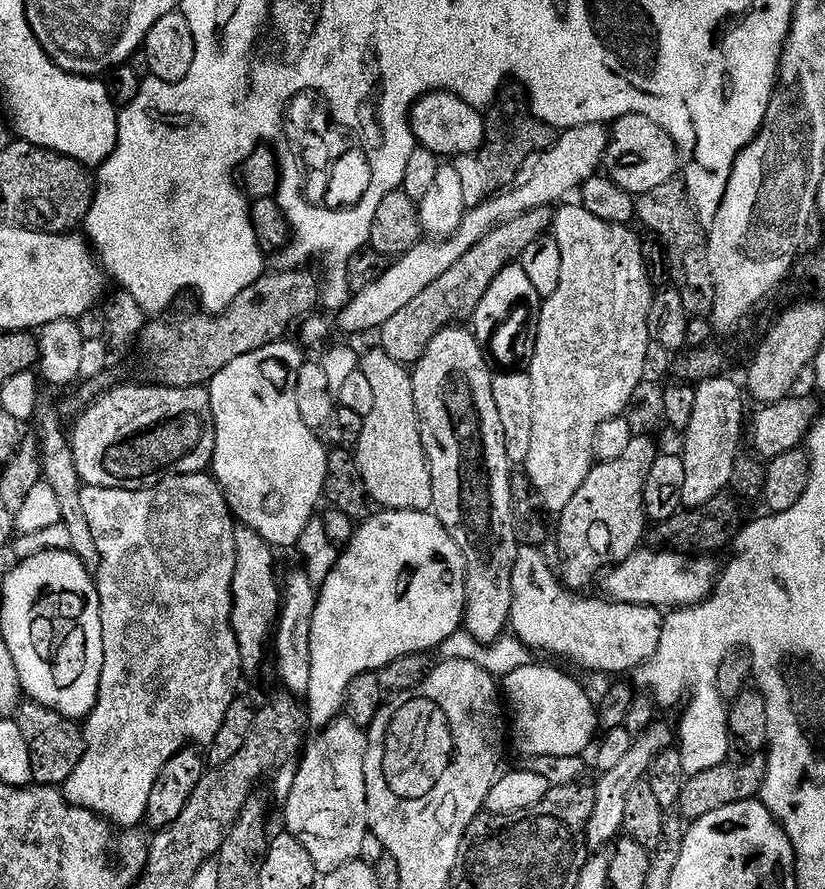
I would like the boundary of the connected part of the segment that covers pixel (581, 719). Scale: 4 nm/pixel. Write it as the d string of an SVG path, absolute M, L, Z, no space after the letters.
M533 662L503 677L502 696L510 717L511 743L516 743L524 758L584 756L587 748L593 747L598 736L597 705L574 677Z

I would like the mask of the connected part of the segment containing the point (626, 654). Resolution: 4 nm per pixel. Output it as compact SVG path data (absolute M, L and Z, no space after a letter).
M521 547L514 562L512 589L511 631L523 642L525 648L539 650L545 648L552 656L561 656L580 668L589 668L592 672L627 672L631 673L644 664L662 638L664 616L661 609L649 608L646 604L618 604L611 599L591 600L588 594L581 594L571 588L565 588L561 577L548 565L545 553L539 548Z

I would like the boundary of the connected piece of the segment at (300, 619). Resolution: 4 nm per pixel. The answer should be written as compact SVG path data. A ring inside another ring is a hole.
M304 570L292 572L282 580L282 605L280 615L274 625L274 652L276 648L276 668L285 689L297 698L307 697L310 690L310 634L314 626L314 610L318 585Z

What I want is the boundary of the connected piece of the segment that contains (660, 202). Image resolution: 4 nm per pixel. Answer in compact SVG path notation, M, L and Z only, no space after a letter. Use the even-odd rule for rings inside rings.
M674 179L639 196L636 215L639 223L657 232L655 235L659 243L666 249L666 267L671 283L676 292L682 294L682 306L686 306L689 317L711 317L714 310L714 286L708 261L708 234L683 183Z

